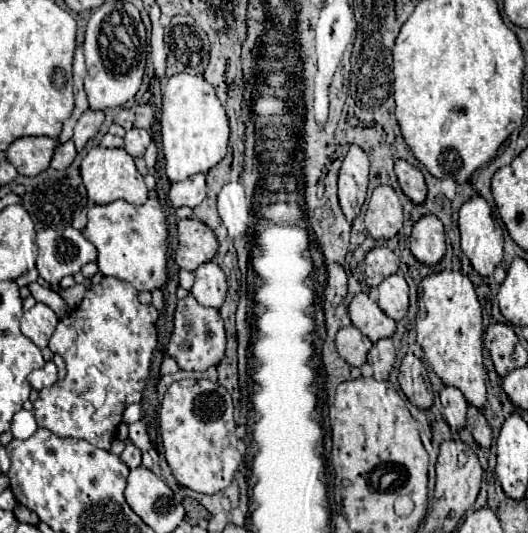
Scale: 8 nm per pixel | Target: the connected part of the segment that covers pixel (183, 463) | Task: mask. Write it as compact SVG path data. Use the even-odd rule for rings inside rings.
M183 379L173 381L169 389L165 391L165 397L161 401L159 409L159 431L161 441L165 449L167 463L171 467L171 473L179 481L179 485L189 487L197 493L217 493L231 485L233 475L237 467L241 465L243 455L239 453L239 439L235 435L235 419L233 419L233 401L227 389L219 383L213 383L209 379Z

